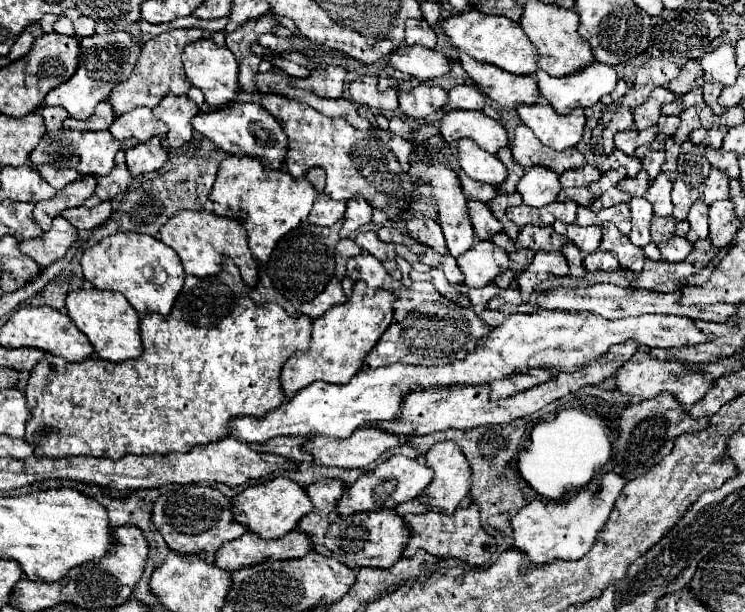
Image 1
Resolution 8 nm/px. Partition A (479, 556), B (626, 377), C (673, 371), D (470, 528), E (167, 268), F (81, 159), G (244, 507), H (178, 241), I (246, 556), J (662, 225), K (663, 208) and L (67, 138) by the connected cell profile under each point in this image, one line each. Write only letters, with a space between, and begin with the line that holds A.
A D
B C
E
F L
G
H
I
J
K

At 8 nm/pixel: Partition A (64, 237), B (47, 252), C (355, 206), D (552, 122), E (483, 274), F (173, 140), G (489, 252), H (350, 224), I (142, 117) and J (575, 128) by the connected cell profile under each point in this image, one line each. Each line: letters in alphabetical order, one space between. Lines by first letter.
A B
C H
D J
E G
F
I

